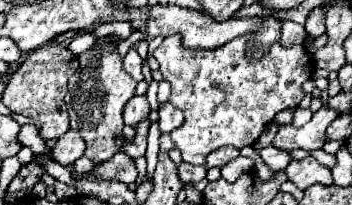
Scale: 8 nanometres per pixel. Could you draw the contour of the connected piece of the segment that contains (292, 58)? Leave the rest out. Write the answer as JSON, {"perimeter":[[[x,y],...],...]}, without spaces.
{"perimeter":[[[268,18],[256,32],[240,36],[222,48],[214,50],[188,50],[180,44],[180,34],[168,36],[154,50],[154,58],[160,62],[162,78],[172,84],[170,104],[178,106],[184,112],[184,124],[170,132],[176,148],[182,152],[182,160],[188,164],[204,164],[206,156],[222,146],[252,146],[264,126],[284,108],[296,108],[304,98],[302,84],[312,78],[312,60],[304,46],[284,48],[278,42],[281,37],[282,22]]]}

